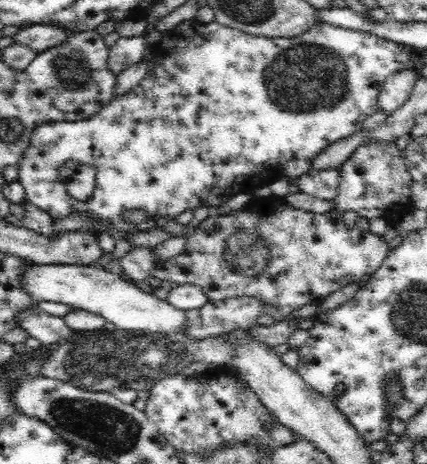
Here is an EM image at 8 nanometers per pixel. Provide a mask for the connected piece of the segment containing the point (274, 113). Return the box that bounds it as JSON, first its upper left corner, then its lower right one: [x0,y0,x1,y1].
[16,19,409,239]

